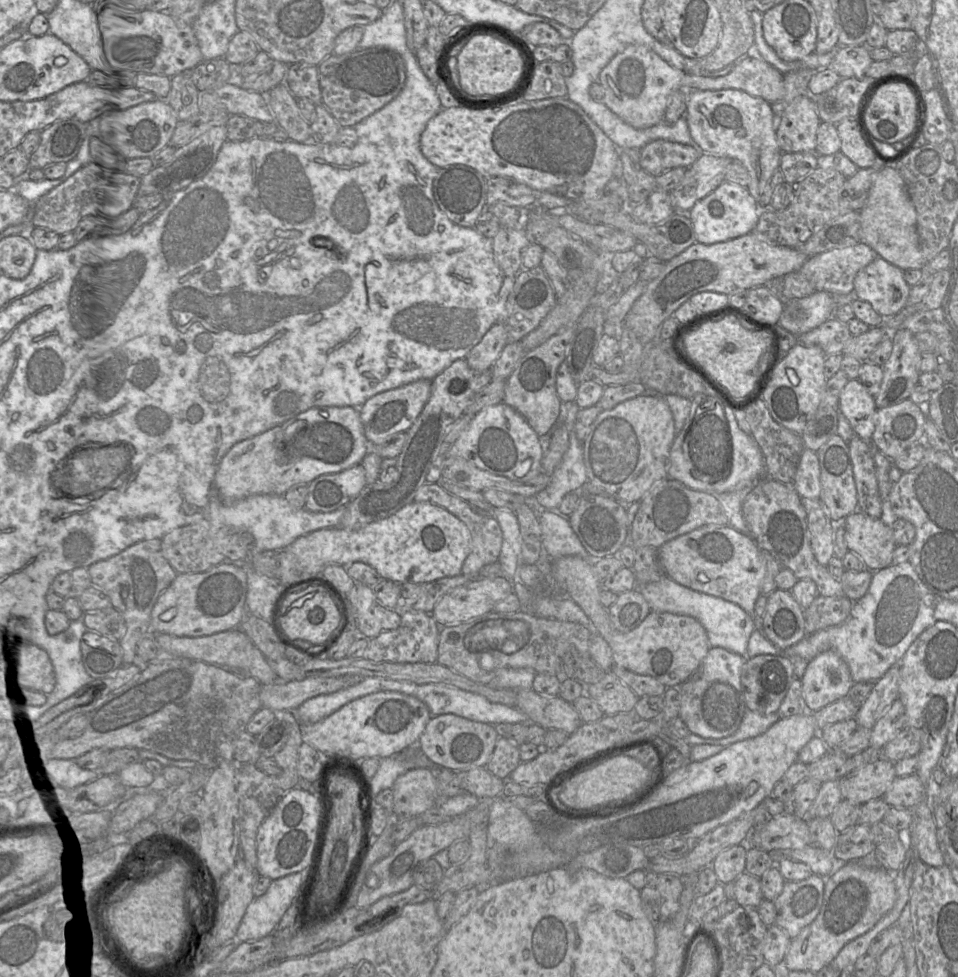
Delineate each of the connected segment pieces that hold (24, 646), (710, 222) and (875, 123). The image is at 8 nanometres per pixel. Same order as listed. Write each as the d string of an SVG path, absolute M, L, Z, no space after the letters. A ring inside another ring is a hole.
M14 641L7 662L30 686L50 693L55 687L55 674L51 660L41 646Z
M724 181L710 194L697 201L686 213L693 223L696 241L714 244L752 232L758 222L760 210L757 201L746 187Z
M883 83L872 93L863 119L875 139L884 143L900 141L913 129L915 97L904 83Z

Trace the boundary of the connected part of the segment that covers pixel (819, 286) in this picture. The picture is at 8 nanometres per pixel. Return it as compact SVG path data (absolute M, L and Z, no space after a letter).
M860 242L853 246L810 256L798 272L814 285L816 291L847 295L854 290L854 279L857 273L877 257L879 256L871 247Z

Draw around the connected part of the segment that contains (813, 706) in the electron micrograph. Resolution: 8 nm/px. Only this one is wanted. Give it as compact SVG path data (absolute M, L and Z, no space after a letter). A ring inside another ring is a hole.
M837 652L818 654L808 662L801 678L806 711L816 712L842 699L853 684L849 667Z

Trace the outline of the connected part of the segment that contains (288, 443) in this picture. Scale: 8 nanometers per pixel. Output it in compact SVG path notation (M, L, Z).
M312 407L253 437L235 443L222 457L214 475L214 486L226 501L252 495L283 496L297 484L346 470L361 463L369 451L359 408Z

